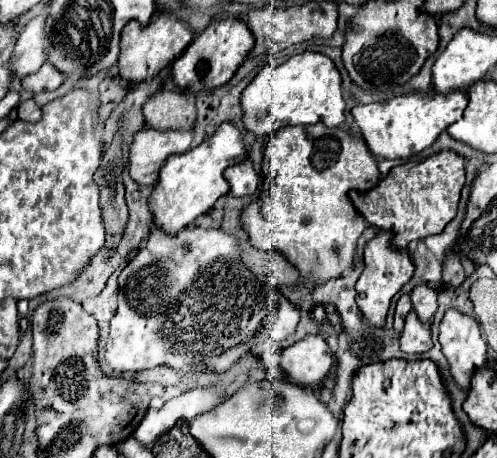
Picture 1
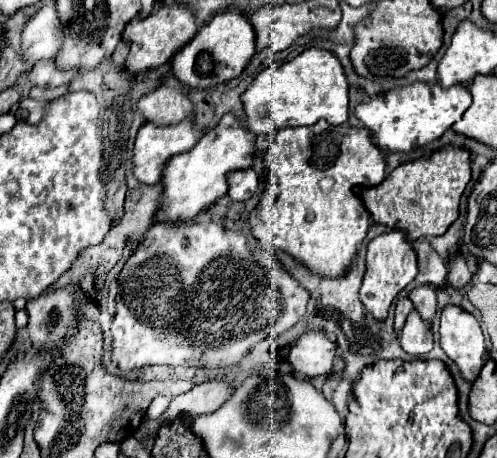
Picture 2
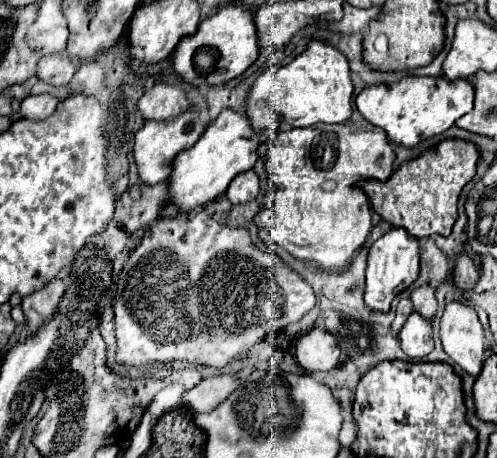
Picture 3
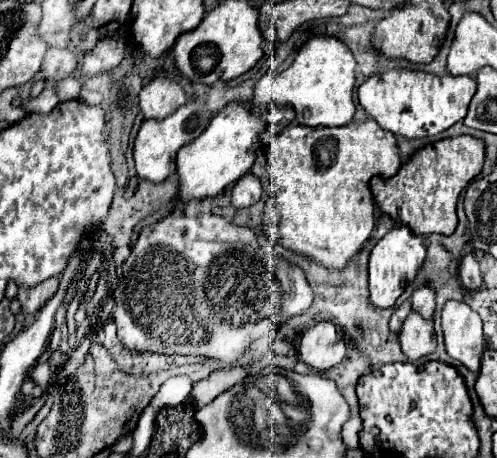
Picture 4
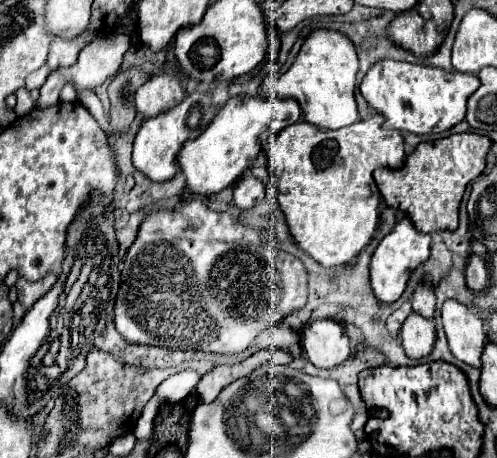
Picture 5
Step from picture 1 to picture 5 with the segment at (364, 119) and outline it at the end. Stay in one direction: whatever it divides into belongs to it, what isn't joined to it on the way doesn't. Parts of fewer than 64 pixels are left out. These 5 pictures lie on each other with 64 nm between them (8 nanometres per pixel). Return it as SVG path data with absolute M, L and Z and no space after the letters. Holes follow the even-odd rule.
M380 60L366 72L360 92L376 112L386 116L386 128L432 134L444 132L466 118L466 100L478 84L480 80L476 74L448 72L444 68L418 66L412 62Z

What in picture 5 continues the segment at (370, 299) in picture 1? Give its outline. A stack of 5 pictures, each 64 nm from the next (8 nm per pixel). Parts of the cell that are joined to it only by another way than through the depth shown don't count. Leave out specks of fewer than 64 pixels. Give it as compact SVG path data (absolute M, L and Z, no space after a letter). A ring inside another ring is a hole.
M402 216L398 220L394 230L378 244L378 248L372 256L372 264L370 264L370 282L372 282L374 294L380 302L390 304L402 296L406 282L410 278L410 272L428 260L430 244L432 244L432 236L418 232L408 216Z

